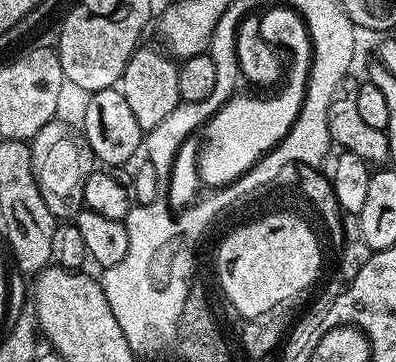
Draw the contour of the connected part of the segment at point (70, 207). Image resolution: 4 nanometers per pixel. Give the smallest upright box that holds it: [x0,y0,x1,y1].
[30,120,96,221]

